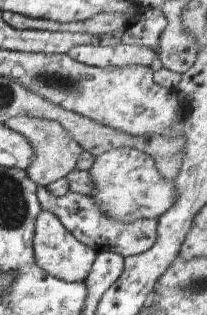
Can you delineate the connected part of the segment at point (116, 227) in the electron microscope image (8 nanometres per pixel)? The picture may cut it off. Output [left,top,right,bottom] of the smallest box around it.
[37,186,158,258]

